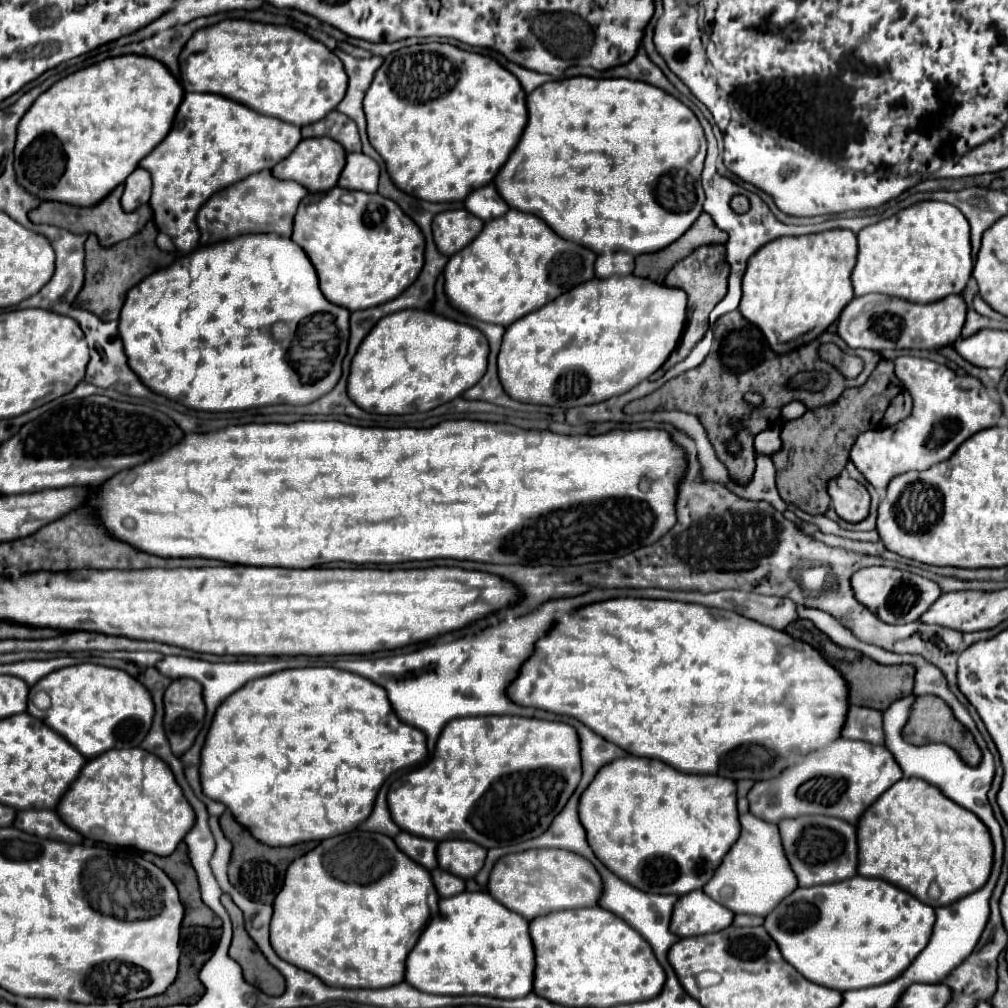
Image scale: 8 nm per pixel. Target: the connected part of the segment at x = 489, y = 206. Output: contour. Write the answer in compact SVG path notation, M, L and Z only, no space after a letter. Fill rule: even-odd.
M494 184L474 190L474 194L470 194L470 198L466 198L464 204L466 204L466 210L470 210L470 214L474 214L476 218L482 218L482 222L500 218L502 214L506 214L506 210L510 210L506 202L498 196Z

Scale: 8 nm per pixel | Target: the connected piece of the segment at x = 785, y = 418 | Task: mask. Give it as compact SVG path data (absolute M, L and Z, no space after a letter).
M790 402L782 408L780 420L782 420L782 422L790 422L790 420L796 420L796 418L800 418L804 412L806 412L806 406L804 406L802 402Z

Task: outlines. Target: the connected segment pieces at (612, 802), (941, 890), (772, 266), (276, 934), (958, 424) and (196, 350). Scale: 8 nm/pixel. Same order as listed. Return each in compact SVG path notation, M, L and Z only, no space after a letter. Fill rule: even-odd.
M624 756L624 758L610 762L610 766L602 766L602 770L594 776L594 782L590 782L590 786L582 792L582 796L578 800L578 818L586 830L586 838L590 842L590 848L594 850L596 858L600 862L604 862L608 866L608 870L614 872L618 878L622 878L624 882L630 882L630 886L634 886L638 890L652 892L652 894L682 896L690 890L700 890L712 878L716 868L720 866L724 854L734 844L734 838L738 840L738 836L740 836L740 822L738 822L738 810L736 810L736 782L734 780L728 780L728 778L722 778L716 774L684 774L684 772L678 772L676 768L670 768L668 764L664 764L660 760L638 758L638 756Z
M902 778L856 824L858 828L858 874L870 878L882 878L906 892L910 892L920 902L938 908L972 894L986 884L992 866L992 838L988 828L980 822L976 814L958 806L946 798L936 786L920 778Z
M830 230L830 232L800 236L800 238L778 238L762 246L750 258L742 280L744 294L740 302L740 312L748 322L756 324L762 330L770 348L776 354L792 352L798 346L804 346L808 342L802 340L802 336L812 332L812 338L816 338L840 318L850 298L854 298L852 284L850 284L850 274L854 266L856 266L856 236L850 230Z
M352 830L322 840L314 850L288 866L284 886L274 898L270 942L282 960L322 978L330 986L386 988L404 980L406 956L418 942L428 920L438 912L438 900L440 896L434 890L430 872L402 854L392 838Z
M900 356L894 360L894 364L896 376L904 382L904 388L912 396L912 412L894 426L890 440L874 436L872 430L860 434L850 454L854 466L876 490L886 490L888 482L898 474L928 470L930 466L950 458L964 440L984 428L996 426L1002 416L1000 404L996 404L988 396L982 382L972 376L956 376L942 364L914 356Z
M248 234L248 236L238 236L226 242L220 242L216 246L206 246L198 248L192 254L184 256L178 260L174 266L158 270L150 274L146 280L136 284L124 300L120 320L118 320L118 332L124 344L124 354L128 358L128 364L132 366L132 372L140 378L140 382L150 388L156 394L162 394L170 400L176 400L188 408L194 410L206 410L206 412L228 412L228 410L248 410L256 406L268 406L268 404L294 404L302 406L308 402L318 400L326 392L330 392L340 374L342 374L342 358L346 354L348 346L348 318L350 312L334 306L332 302L326 302L318 288L318 278L314 274L314 266L306 258L306 254L294 244L290 238L278 238L276 234ZM276 322L284 322L290 328L290 334L284 340L276 340L272 336L272 326Z

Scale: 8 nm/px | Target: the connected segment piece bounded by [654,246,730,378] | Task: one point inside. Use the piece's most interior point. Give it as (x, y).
(703, 275)

